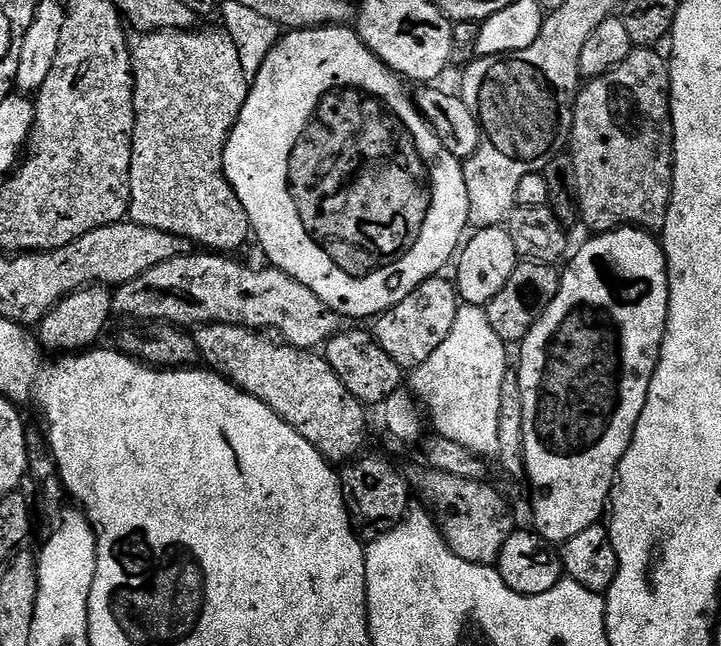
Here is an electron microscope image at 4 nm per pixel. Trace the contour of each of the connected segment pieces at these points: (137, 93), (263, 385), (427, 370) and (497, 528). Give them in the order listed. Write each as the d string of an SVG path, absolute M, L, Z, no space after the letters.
M161 30L159 32L143 33L136 40L132 40L129 56L132 60L132 161L128 164L126 173L126 187L128 189L127 219L138 226L146 226L154 230L169 232L179 236L189 245L201 244L201 249L211 250L216 254L232 254L235 248L243 246L250 240L250 225L248 215L234 190L222 175L222 157L224 155L224 141L227 140L232 125L236 123L240 113L240 105L248 97L249 81L244 79L243 68L240 64L237 50L227 35L218 30Z
M201 324L194 332L196 349L205 365L211 366L225 380L231 380L246 394L270 406L278 418L298 430L298 434L319 450L325 460L348 462L359 457L360 447L368 436L365 405L342 386L338 374L330 370L323 355L279 343L271 344L260 336L263 335L236 324Z
M461 303L454 326L450 326L450 334L446 334L446 342L442 342L422 366L410 372L410 391L422 405L427 419L428 416L432 419L436 427L433 429L450 438L450 442L458 442L458 446L466 446L466 450L485 458L496 458L499 454L500 393L502 380L510 369L507 351L504 340L491 328L487 311L474 304Z
M424 470L424 473L417 478L416 484L420 487L420 496L429 509L434 510L436 527L444 536L444 541L450 546L458 558L462 558L471 564L495 565L500 558L500 551L506 542L509 532L513 531L514 524L508 517L508 504L500 497L496 488L491 488L491 483L483 480L471 480L470 478L457 478L455 474L445 472L433 472Z

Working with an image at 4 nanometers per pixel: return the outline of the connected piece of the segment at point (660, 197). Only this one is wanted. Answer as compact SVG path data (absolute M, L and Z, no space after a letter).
M633 47L632 52L626 58L626 62L618 62L608 72L589 79L576 93L576 102L572 110L572 130L570 133L570 148L572 144L572 176L576 179L576 196L580 199L580 216L584 224L589 228L589 233L613 232L615 228L631 226L642 228L645 232L653 234L663 233L666 226L666 214L672 201L672 166L674 153L672 150L672 102L670 93L672 83L668 73L669 62L663 61L655 54L653 47Z

